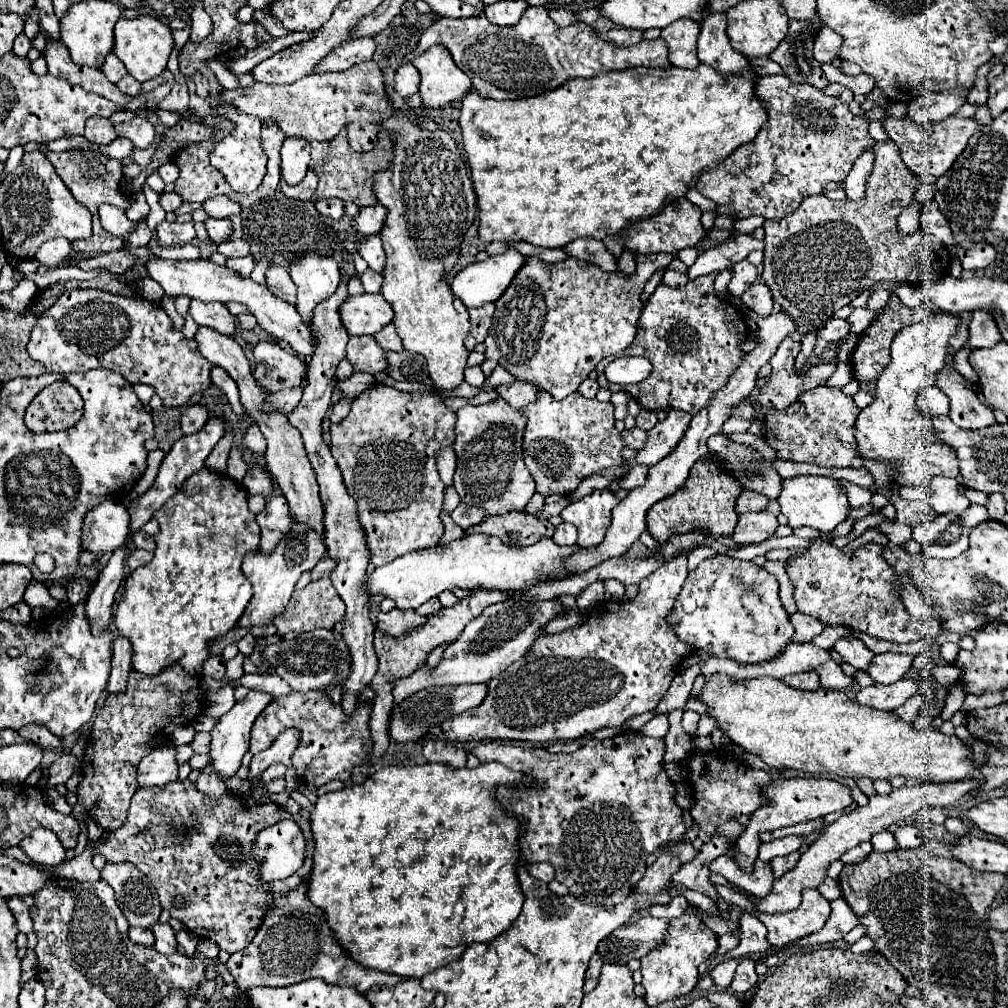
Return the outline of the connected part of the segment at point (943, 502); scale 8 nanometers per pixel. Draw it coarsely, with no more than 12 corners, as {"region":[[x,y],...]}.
{"region":[[930,480],[932,506],[938,514],[962,514],[968,498],[958,494],[958,480]]}

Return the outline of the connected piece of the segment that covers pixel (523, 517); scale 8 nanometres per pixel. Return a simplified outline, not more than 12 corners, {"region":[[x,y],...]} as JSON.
{"region":[[528,512],[488,514],[464,530],[530,546],[552,536],[554,526]]}

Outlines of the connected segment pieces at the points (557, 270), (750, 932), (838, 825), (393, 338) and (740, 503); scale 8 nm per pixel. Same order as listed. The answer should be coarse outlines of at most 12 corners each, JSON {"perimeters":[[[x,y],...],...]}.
{"perimeters":[[[526,256],[484,356],[556,400],[630,346],[640,294],[628,278]],[[742,910],[740,944],[728,958],[766,952],[766,926]],[[920,782],[872,796],[840,816],[802,852],[758,912],[800,906],[830,862],[892,822],[928,806],[950,806],[980,782]],[[394,324],[374,334],[384,350],[402,350]],[[744,490],[736,500],[736,512],[762,512],[768,498]]]}

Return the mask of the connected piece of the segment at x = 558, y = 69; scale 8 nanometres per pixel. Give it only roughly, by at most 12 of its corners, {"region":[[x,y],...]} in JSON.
{"region":[[530,6],[516,26],[442,18],[404,56],[444,46],[494,100],[570,78],[668,66],[662,38],[620,48]]}

